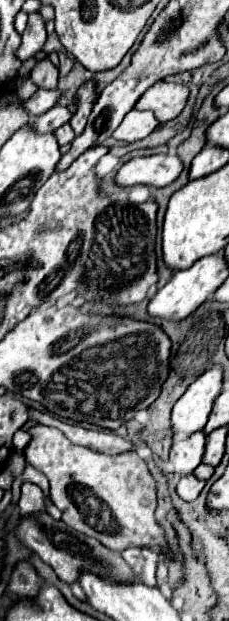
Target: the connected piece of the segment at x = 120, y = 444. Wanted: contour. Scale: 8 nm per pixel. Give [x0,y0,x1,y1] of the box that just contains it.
[31,409,133,455]

